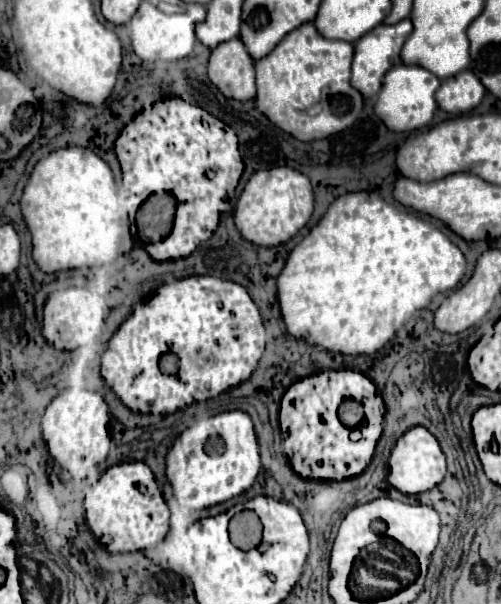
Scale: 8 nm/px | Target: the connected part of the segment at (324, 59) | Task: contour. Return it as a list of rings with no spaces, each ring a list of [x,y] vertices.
[[[314,23],[294,29],[266,59],[256,61],[256,107],[282,131],[298,141],[324,139],[348,129],[362,111],[362,95],[350,85],[354,45],[332,41],[318,33]]]

